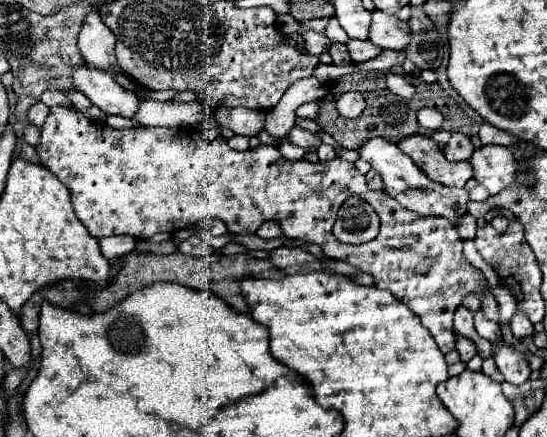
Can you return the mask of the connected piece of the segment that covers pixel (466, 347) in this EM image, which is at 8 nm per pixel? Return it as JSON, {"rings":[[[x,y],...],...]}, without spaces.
{"rings":[[[456,335],[456,349],[462,357],[462,363],[466,363],[468,359],[472,359],[476,355],[474,343],[470,343],[470,339],[462,339],[462,335]]]}

